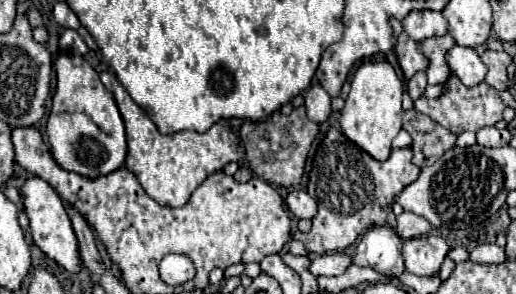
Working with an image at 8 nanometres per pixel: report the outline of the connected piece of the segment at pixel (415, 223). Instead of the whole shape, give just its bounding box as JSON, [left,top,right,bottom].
[395,212,433,240]

